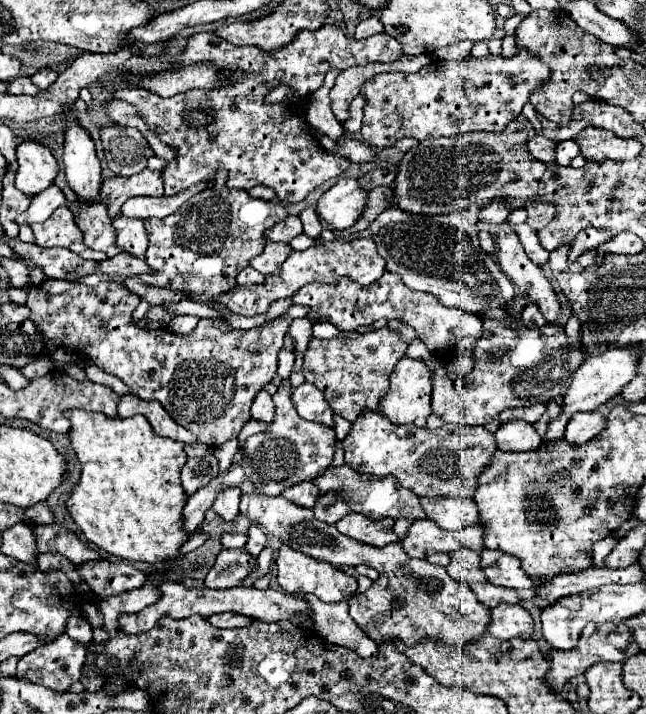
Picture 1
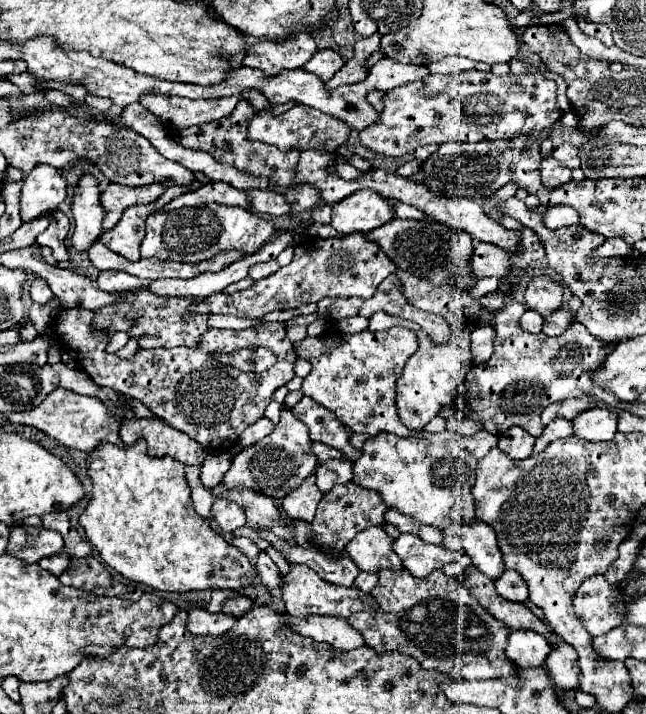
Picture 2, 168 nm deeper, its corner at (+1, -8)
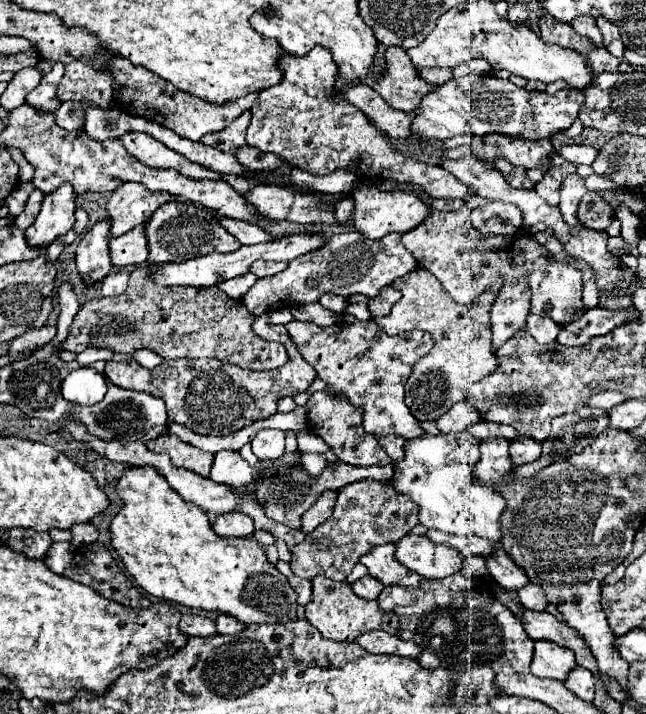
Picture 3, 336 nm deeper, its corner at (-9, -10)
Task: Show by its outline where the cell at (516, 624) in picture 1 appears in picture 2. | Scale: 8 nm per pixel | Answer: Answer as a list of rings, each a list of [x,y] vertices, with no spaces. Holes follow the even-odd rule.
[[[513,630],[507,642],[507,658],[515,662],[519,668],[543,668],[545,660],[553,648],[541,634],[533,634],[531,630]]]

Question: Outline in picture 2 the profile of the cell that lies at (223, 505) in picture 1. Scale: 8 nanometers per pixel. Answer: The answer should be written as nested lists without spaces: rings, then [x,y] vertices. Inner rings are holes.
[[[215,500],[211,508],[211,518],[223,532],[235,532],[237,528],[245,526],[245,512],[235,502]]]

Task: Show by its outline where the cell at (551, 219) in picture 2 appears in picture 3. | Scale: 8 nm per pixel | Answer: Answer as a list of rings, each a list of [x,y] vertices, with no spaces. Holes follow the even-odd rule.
[[[587,192],[579,204],[577,218],[583,226],[605,232],[613,218],[613,208],[595,192]]]

